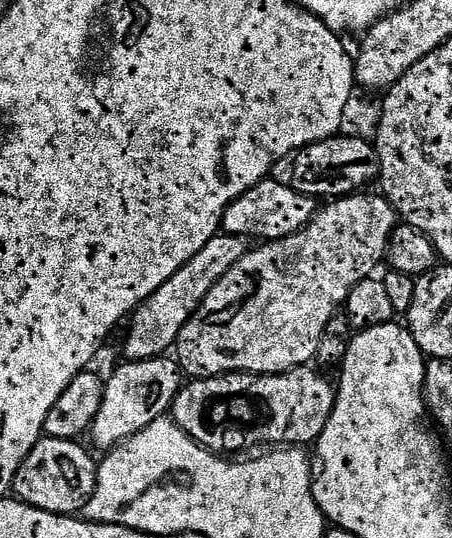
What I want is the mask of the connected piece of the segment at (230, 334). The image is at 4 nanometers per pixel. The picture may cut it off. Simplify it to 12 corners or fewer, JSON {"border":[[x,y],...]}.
{"border":[[383,195],[253,247],[176,339],[189,377],[311,365],[385,263]]}

